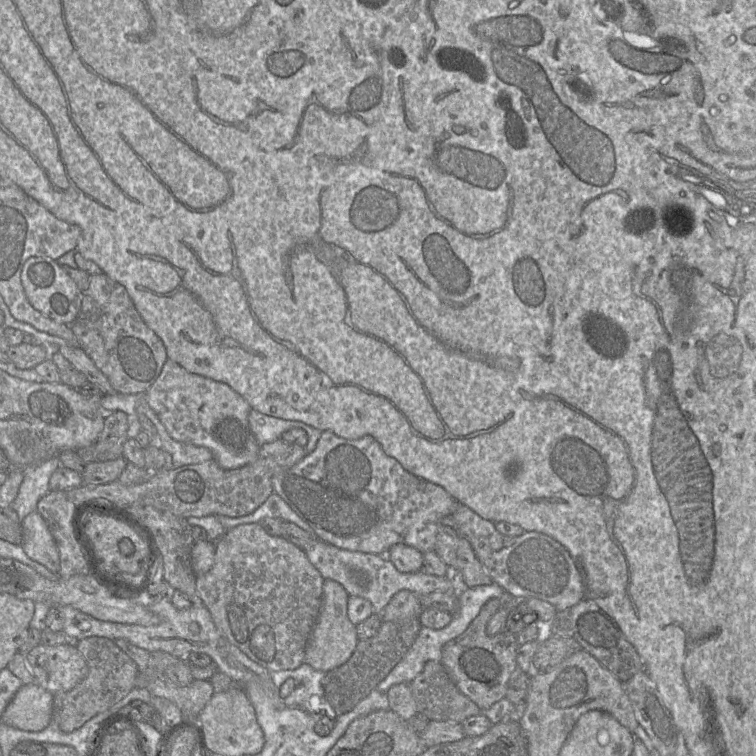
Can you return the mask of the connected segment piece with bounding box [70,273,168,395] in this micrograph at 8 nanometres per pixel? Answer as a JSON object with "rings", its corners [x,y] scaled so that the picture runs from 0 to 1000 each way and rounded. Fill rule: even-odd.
{"rings":[[[138,361],[118,366],[116,380],[108,386],[107,409],[93,433],[104,459],[157,521],[192,521],[222,475],[216,451],[193,430],[167,381]]]}

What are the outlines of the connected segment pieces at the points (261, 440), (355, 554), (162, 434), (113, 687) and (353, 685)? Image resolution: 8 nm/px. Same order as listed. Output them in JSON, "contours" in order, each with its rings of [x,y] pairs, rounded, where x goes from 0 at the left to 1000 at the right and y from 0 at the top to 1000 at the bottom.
{"contours":[[[[332,542],[328,552],[329,565],[344,590],[369,582],[373,574],[389,563],[403,567],[403,560],[376,556]]],[[[417,708],[409,724],[399,728],[429,766],[451,772],[462,788],[478,790],[491,796],[493,812],[503,813],[519,790],[532,780],[540,780],[553,788],[563,788],[575,782],[599,783],[598,771],[590,762],[567,761],[558,754],[532,758],[515,739],[504,734],[451,726],[422,714]]],[[[208,561],[208,577],[214,587],[214,595],[226,601],[230,619],[282,607],[280,598],[272,591],[228,581],[216,561]]],[[[120,841],[104,847],[101,856],[116,880],[116,892],[94,913],[70,918],[69,950],[85,970],[104,964],[122,948],[143,939],[164,923],[179,910],[183,893],[180,877],[152,852],[151,847]]],[[[537,817],[505,823],[500,837],[488,844],[474,847],[471,857],[454,880],[430,889],[430,923],[451,939],[466,939],[489,915],[499,910],[517,886],[530,874],[549,849],[558,827],[554,817]]]]}

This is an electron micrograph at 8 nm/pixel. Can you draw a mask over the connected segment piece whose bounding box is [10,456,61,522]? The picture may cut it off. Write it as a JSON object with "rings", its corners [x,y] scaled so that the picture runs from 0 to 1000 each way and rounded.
{"rings":[[[71,603],[32,620],[22,657],[13,668],[28,690],[41,677],[48,676],[52,661],[66,649],[66,631],[78,616],[79,608],[77,603]]]}

